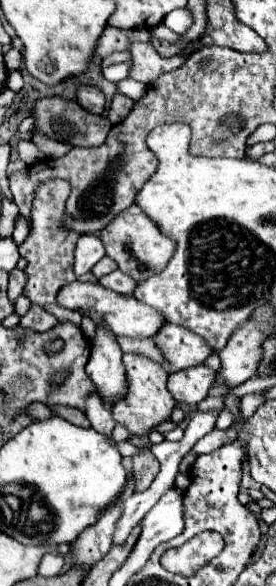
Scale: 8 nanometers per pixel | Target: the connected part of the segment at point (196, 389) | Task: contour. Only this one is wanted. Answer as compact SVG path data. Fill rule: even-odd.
M207 365L191 367L169 375L169 391L183 405L197 405L215 383L215 373Z

